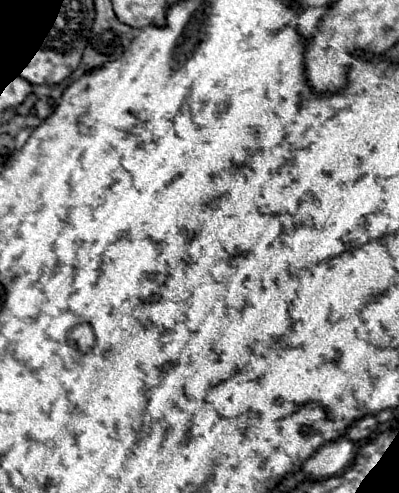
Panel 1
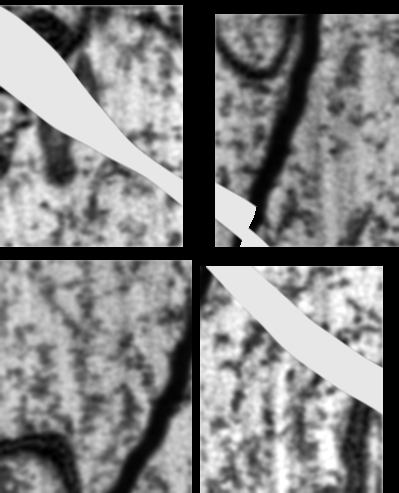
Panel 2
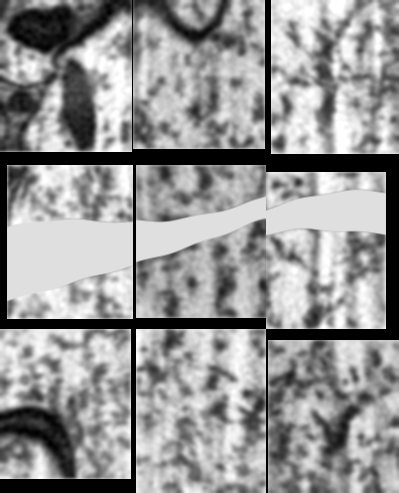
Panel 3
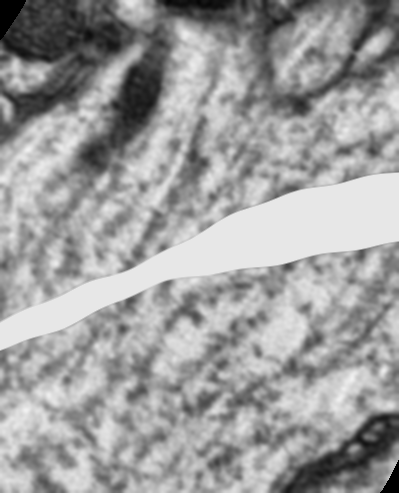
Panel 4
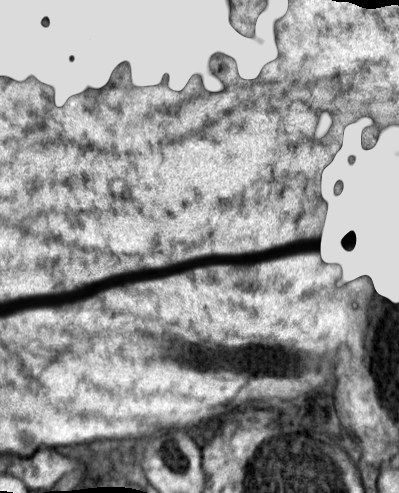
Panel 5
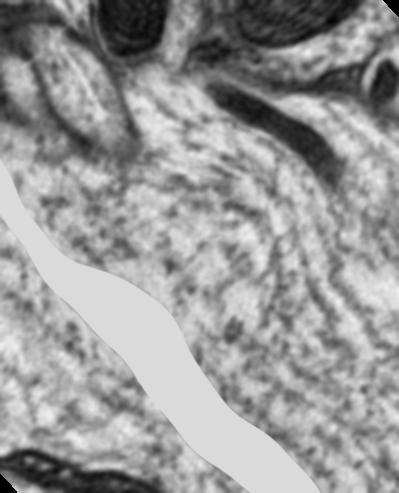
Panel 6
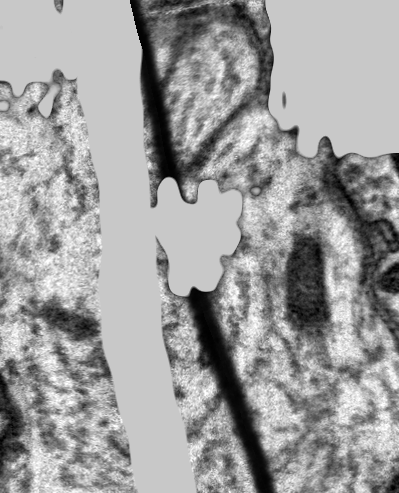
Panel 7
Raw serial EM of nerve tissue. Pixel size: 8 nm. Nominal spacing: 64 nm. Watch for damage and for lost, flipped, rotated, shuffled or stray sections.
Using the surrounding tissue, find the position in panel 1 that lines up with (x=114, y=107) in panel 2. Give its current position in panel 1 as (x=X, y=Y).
(x=205, y=80)

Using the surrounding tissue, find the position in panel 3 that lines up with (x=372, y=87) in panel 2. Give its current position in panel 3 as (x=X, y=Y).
(x=364, y=84)

